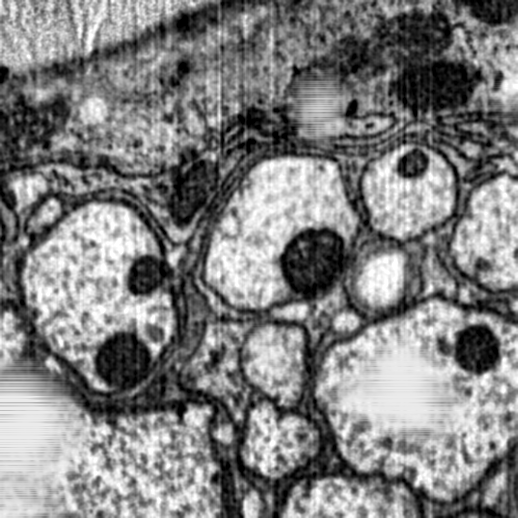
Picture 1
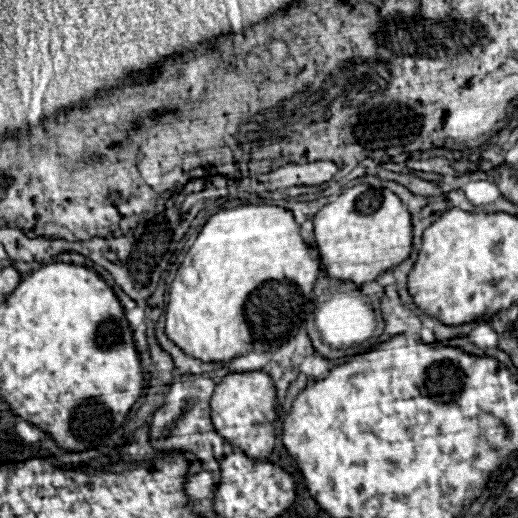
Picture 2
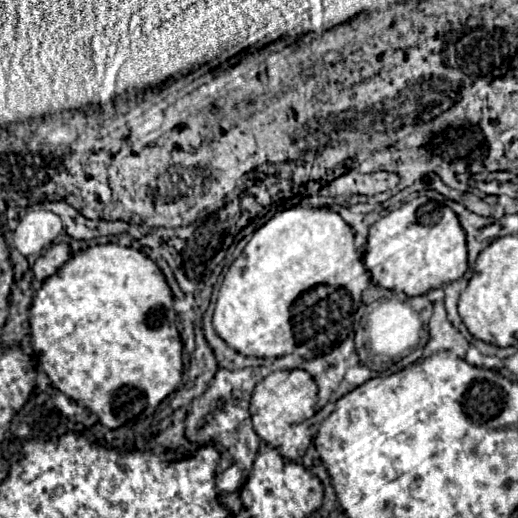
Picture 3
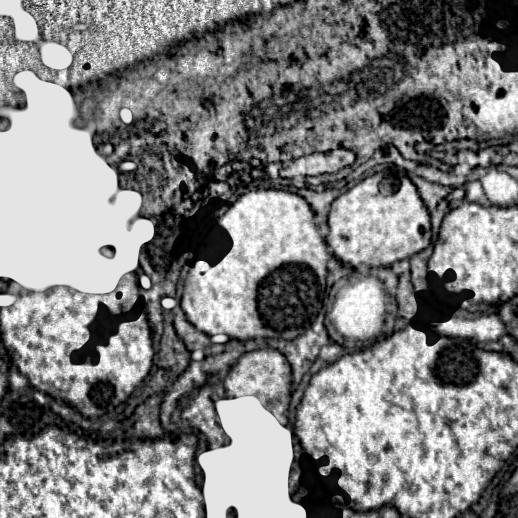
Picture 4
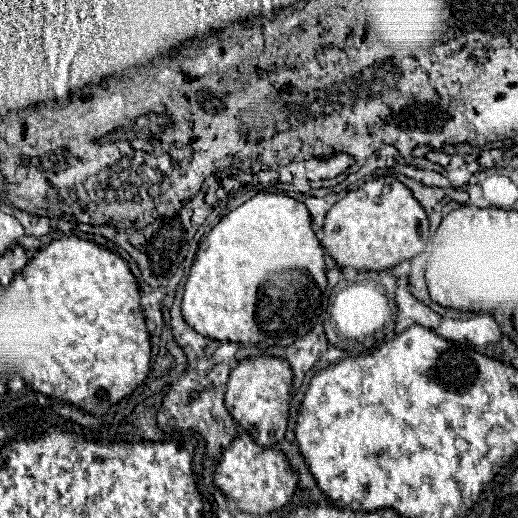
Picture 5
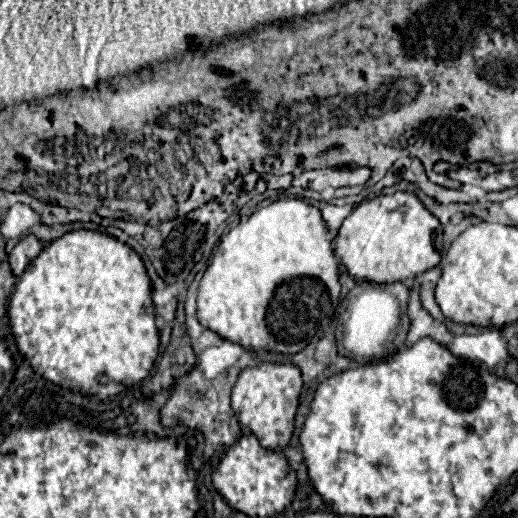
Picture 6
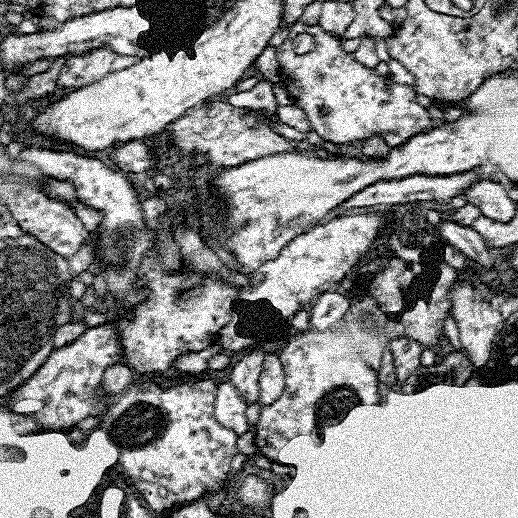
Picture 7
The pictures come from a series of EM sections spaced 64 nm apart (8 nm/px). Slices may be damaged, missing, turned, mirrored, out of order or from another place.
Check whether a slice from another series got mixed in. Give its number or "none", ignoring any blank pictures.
7

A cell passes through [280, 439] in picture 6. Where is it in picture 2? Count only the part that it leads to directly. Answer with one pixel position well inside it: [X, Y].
[243, 409]

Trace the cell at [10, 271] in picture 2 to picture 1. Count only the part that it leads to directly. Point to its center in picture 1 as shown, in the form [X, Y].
[41, 220]

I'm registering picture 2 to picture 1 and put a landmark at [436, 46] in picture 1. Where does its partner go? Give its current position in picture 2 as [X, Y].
[382, 83]

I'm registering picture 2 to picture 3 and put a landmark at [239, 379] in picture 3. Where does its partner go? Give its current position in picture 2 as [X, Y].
[197, 387]

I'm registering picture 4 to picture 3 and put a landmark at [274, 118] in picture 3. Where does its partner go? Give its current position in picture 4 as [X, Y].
[230, 98]

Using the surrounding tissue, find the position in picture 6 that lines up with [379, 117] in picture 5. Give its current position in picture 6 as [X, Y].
[404, 126]

